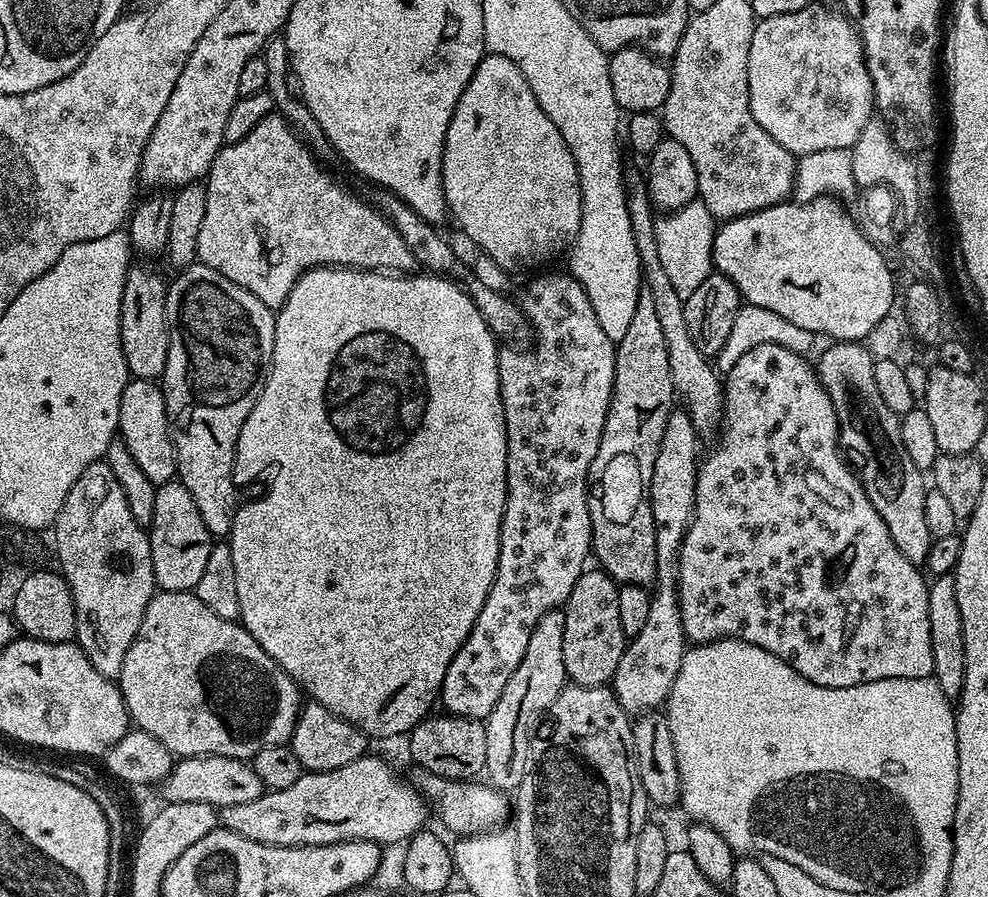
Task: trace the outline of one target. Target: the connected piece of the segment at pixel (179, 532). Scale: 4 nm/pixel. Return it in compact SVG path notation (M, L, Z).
M173 478L157 487L154 498L154 518L147 529L150 542L150 558L154 566L154 578L161 592L190 592L198 586L198 578L206 571L206 562L210 559L210 550L214 537L206 530L190 490Z

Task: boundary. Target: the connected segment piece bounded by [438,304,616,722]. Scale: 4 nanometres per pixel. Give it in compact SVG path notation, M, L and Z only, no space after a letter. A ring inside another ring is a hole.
M580 304L580 320L564 320L564 332L540 332L534 337L536 349L533 352L511 352L511 347L499 349L498 378L500 379L500 393L504 407L504 421L506 422L506 438L508 439L508 501L504 507L504 517L500 527L500 553L496 577L492 583L490 594L478 614L472 627L472 633L466 642L454 654L454 662L446 670L444 685L440 688L439 703L444 703L443 711L454 716L465 716L471 720L487 721L488 715L494 710L498 698L502 698L502 690L506 690L506 682L510 682L510 674L518 670L518 662L522 662L522 654L526 654L526 646L530 643L532 627L542 619L547 612L555 612L570 598L570 590L574 590L574 582L586 571L586 565L592 552L592 523L588 509L588 471L594 462L594 454L598 454L598 442L602 438L602 430L606 422L608 407L612 401L612 387L616 377L616 344L606 338L602 326L598 326L598 318L594 314L594 306Z

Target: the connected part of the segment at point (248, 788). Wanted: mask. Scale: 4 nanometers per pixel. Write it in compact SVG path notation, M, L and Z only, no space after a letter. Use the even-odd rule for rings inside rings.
M190 756L180 758L172 765L172 772L162 782L164 800L178 802L202 802L219 810L226 806L242 806L242 802L254 802L266 789L251 763L235 760L229 756Z

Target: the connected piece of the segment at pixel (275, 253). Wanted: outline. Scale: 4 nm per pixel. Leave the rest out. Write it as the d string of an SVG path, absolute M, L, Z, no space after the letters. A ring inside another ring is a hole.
M279 114L263 116L246 138L225 144L206 177L206 214L202 230L198 230L197 261L222 274L222 278L230 278L242 290L251 290L252 286L293 288L311 268L325 266L415 273L418 265L410 246L406 246L402 234L388 223L379 207L371 208L366 201L359 200L319 163L323 164Z

